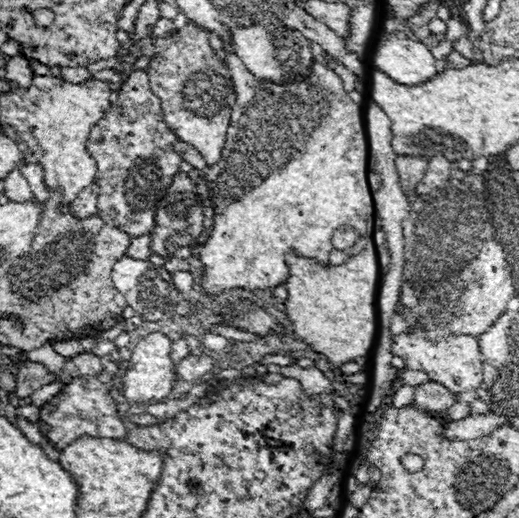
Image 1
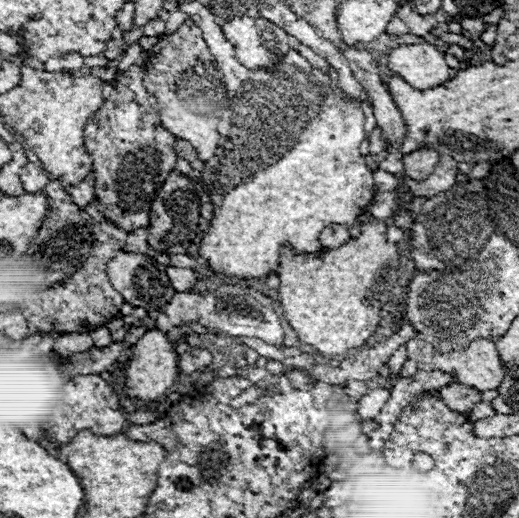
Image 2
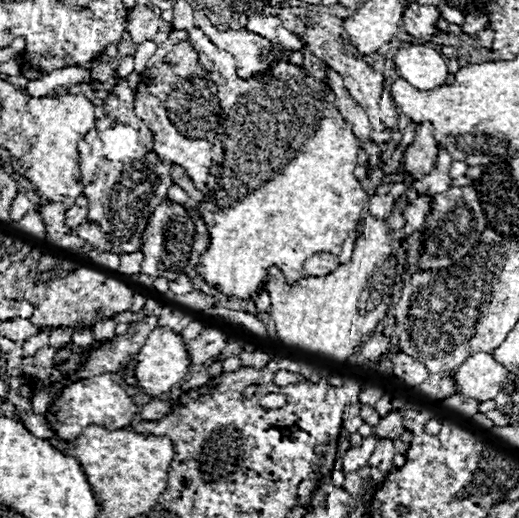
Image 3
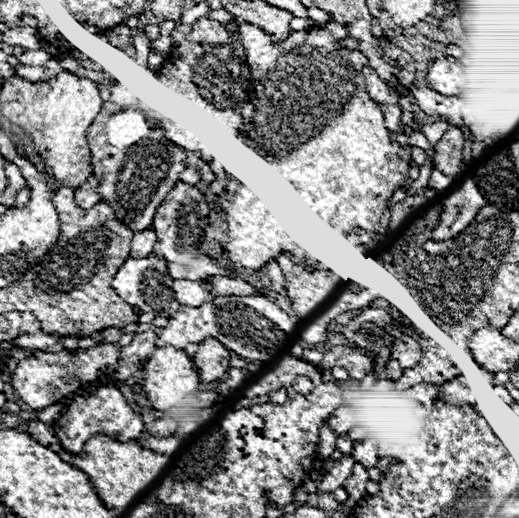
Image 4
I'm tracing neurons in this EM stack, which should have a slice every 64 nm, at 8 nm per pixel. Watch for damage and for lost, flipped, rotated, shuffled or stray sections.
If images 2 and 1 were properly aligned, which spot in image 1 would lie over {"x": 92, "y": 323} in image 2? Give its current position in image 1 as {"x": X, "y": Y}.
{"x": 97, "y": 324}

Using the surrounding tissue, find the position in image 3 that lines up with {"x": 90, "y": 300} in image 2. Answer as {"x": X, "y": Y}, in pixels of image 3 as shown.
{"x": 94, "y": 299}

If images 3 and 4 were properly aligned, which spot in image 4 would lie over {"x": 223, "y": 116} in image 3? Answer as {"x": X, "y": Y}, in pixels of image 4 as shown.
{"x": 250, "y": 91}

